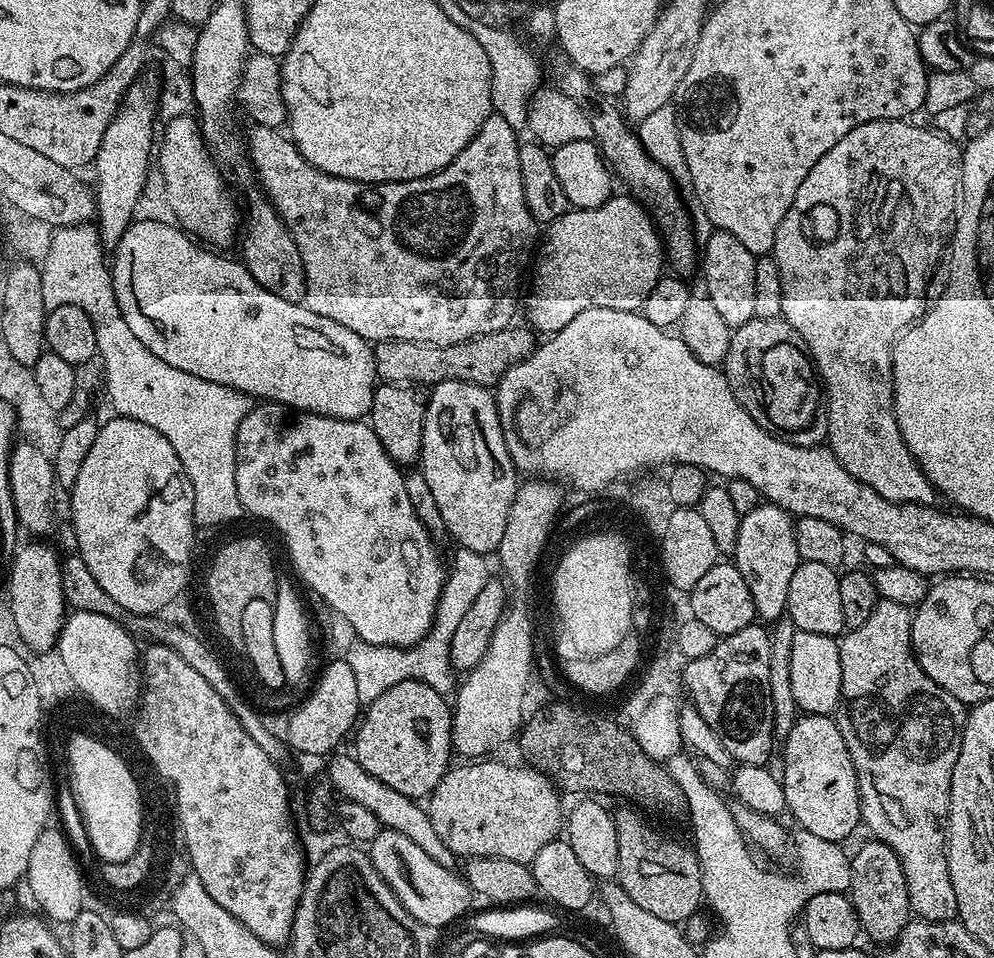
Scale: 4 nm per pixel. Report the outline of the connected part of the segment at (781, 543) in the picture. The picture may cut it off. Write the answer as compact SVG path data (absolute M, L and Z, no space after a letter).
M761 502L754 510L741 515L734 563L742 578L746 578L746 586L750 586L754 610L761 621L775 622L787 613L790 578L794 578L800 562L796 526L789 513L777 504Z

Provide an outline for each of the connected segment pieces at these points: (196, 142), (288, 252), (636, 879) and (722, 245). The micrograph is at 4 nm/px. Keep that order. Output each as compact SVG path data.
M191 115L180 116L165 123L162 136L163 132L164 141L158 144L158 173L164 180L167 209L172 216L176 215L175 223L197 241L220 250L227 249L224 247L235 236L237 239L241 231L242 208L236 205L235 198L228 193L224 176L220 173L221 165L210 151L199 123Z
M255 191L248 196L248 208L246 204L246 223L242 228L242 240L244 236L242 262L248 267L250 274L258 282L258 286L270 290L270 294L278 294L278 298L282 298L291 304L304 304L306 298L306 270L302 266L302 254L298 254L298 245L294 242L288 227L284 225L284 220L277 214L274 205L270 203L263 191Z
M623 807L614 812L618 834L618 870L615 879L643 909L665 922L683 925L686 918L701 911L704 900L702 870L695 851L689 845L687 848L663 836L658 829L651 828L635 807Z
M713 231L702 244L702 268L704 264L704 288L711 302L714 302L723 321L735 330L754 318L754 272L757 257L753 256L734 234Z

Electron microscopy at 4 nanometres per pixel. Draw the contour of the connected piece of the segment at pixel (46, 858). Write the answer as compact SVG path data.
M55 826L44 828L42 834L38 834L38 842L34 842L34 850L30 850L27 884L37 906L41 908L39 911L49 921L57 920L58 923L64 924L63 926L68 926L75 916L85 911L84 876L80 873L80 864L76 861L67 838Z

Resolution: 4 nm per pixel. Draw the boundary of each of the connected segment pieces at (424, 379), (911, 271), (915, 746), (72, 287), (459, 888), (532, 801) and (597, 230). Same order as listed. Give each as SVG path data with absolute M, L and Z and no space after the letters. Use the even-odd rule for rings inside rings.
M509 326L494 334L482 334L466 342L454 342L450 346L381 340L372 350L376 375L381 381L405 386L421 386L420 384L435 386L442 382L457 380L491 389L506 370L526 359L538 343L531 327L516 327Z
M907 119L871 120L850 130L850 134L846 134L846 138L842 138L842 142L838 142L838 146L834 146L834 150L822 154L822 158L818 158L818 163L814 165L814 170L810 170L810 174L806 174L806 182L802 182L802 186L798 186L798 194L794 194L794 202L790 206L790 210L786 210L786 214L778 226L778 234L774 238L774 246L770 255L776 260L778 270L781 272L782 318L787 324L794 326L794 330L798 330L823 384L825 401L828 406L827 447L831 448L838 458L838 462L842 462L842 466L846 470L850 470L850 474L854 474L854 478L858 478L858 482L870 486L870 490L882 494L882 498L895 504L935 505L938 500L936 488L929 482L928 475L921 470L916 459L910 454L910 450L902 438L902 430L898 430L898 418L893 410L892 348L905 329L925 311L926 306L922 302L920 288L920 284L924 284L924 267L922 264L918 264L916 268L904 268L904 264L900 264L900 260L908 260L908 244L912 244L912 236L904 236L904 240L880 240L880 228L884 228L884 224L888 224L888 228L896 228L896 216L892 216L892 212L900 212L900 216L904 216L904 212L912 212L912 204L932 204L932 200L940 200L940 204L952 204L953 188L956 186L956 173L957 167L960 165L962 148L957 141L949 140L947 136L931 127L928 127L929 129L919 128L918 125L912 123L916 122L909 122ZM904 196L908 196L908 200L912 200L912 204L908 204L908 208L892 208L892 204L896 204L896 200L904 200Z
M881 599L877 604L874 614L866 618L866 622L860 628L851 629L839 641L840 657L842 658L842 690L840 691L840 707L838 709L838 723L840 733L850 750L850 762L854 762L854 770L860 787L860 818L863 827L869 828L875 839L881 840L886 846L898 854L902 862L902 870L906 874L906 886L910 894L910 906L913 913L921 920L955 921L956 899L954 898L954 882L950 882L950 870L948 869L948 849L946 847L946 821L948 818L948 803L950 802L950 786L954 774L954 762L958 762L958 754L962 750L962 734L964 724L968 720L966 705L954 694L942 690L934 678L930 678L922 670L922 666L916 660L916 653L912 650L912 617L913 613L903 608L898 602L890 602Z
M95 223L57 227L51 233L46 254L48 257L44 260L44 268L42 264L39 269L42 298L49 309L58 307L61 302L78 306L78 310L86 310L90 322L94 322L96 351L99 359L104 359L104 384L108 387L108 400L113 408L111 411L117 416L134 418L134 422L146 422L146 426L154 426L154 430L158 430L158 434L162 434L162 438L166 438L166 442L174 446L174 454L178 454L178 462L182 462L194 490L192 518L201 529L216 528L219 524L228 524L239 516L243 517L245 511L238 498L236 481L236 435L242 418L246 418L246 414L254 406L253 397L230 386L206 382L206 378L186 374L186 370L178 370L178 366L162 362L158 354L150 354L150 350L146 350L146 346L138 342L138 337L130 331L126 318L122 318L122 310L118 310L112 274L106 260L104 264L106 250L100 242L100 229Z
M381 827L380 833L370 841L370 855L378 874L382 874L412 919L422 922L429 930L444 928L456 919L459 921L469 911L470 889L467 880L453 869L438 866L438 862L434 862L434 858L430 858L422 846L406 838L406 834Z
M480 758L475 762L460 762L464 764L457 768L456 765L449 767L448 773L441 778L427 801L428 817L434 822L434 830L438 830L442 842L450 846L457 858L501 856L510 858L510 862L531 865L538 850L561 835L566 820L566 808L560 805L561 793L550 777L538 768L515 768L512 764L492 759L496 758Z
M613 195L602 206L569 209L547 227L546 242L539 245L535 255L532 268L535 276L524 300L527 323L535 331L544 334L557 332L583 310L635 312L643 309L646 298L663 275L666 258L661 233L651 215L635 197L624 195Z

